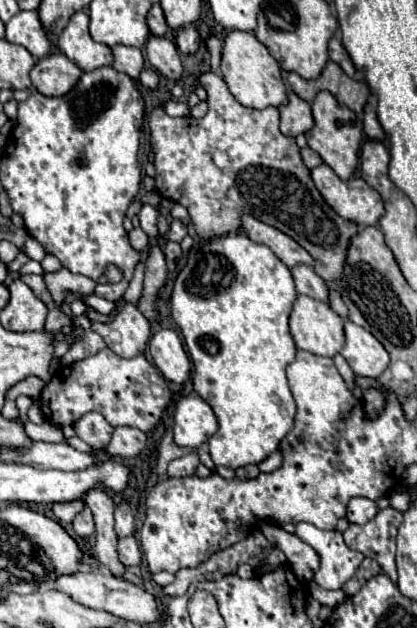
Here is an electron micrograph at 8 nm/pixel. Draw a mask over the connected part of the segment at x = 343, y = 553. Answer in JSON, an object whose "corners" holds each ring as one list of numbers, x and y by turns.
{"corners":[[297,523,295,535,317,551,321,565,313,575,313,583,327,585,327,589,341,589,365,559,363,553,353,551,345,545,339,531,321,531,309,523]]}

